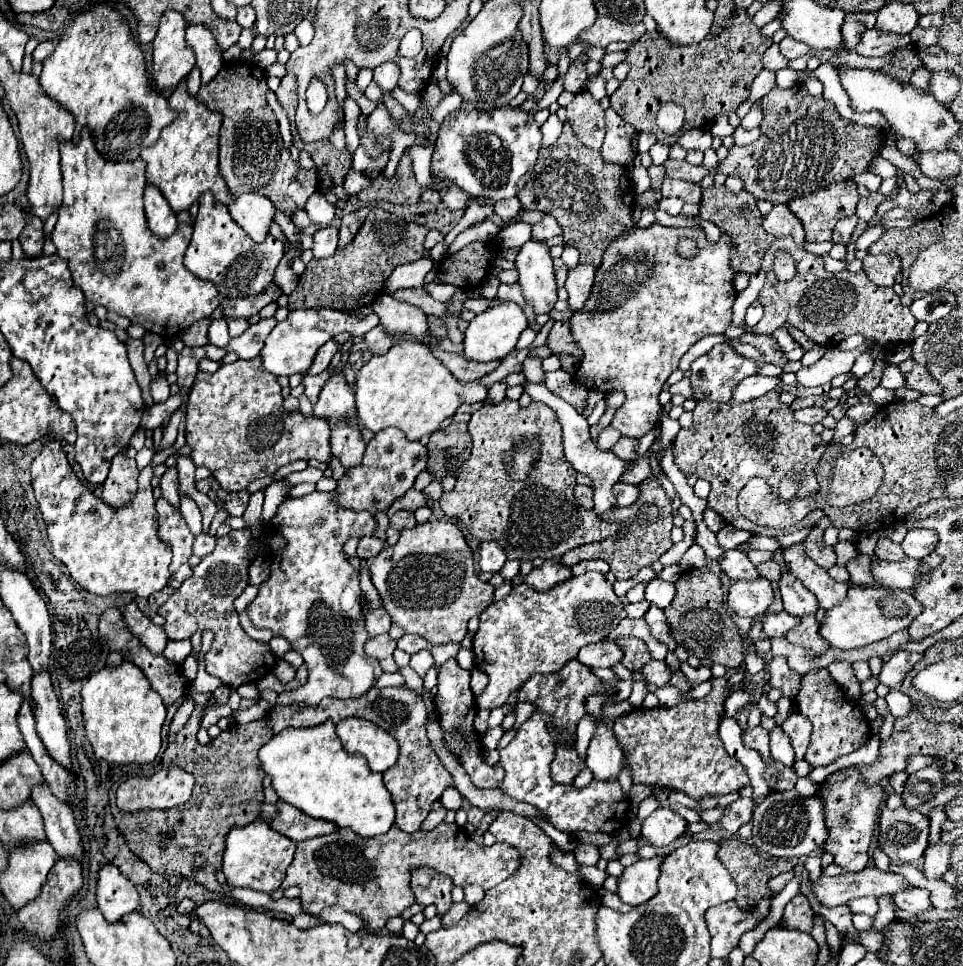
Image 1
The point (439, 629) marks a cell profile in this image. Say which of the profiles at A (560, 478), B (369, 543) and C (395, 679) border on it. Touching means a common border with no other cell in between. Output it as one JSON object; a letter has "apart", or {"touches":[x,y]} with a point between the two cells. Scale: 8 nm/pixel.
{"A":{"touches":[452,520]},"B":{"touches":[377,554]},"C":"apart"}

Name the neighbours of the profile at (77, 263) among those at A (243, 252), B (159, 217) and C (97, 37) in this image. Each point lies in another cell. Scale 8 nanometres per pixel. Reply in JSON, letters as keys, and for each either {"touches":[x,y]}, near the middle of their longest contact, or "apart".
{"A":{"touches":[196,275]},"B":{"touches":[147,222]},"C":{"touches":[96,149]}}

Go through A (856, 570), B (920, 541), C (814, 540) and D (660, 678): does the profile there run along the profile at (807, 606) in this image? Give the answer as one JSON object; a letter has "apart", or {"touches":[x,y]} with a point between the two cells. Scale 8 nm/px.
{"A":"apart","B":"apart","C":"apart","D":"apart"}

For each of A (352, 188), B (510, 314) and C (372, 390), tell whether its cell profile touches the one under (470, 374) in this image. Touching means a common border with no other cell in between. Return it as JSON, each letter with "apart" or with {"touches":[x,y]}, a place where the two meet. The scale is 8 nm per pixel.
{"A":"apart","B":{"touches":[479,362]},"C":{"touches":[449,369]}}

